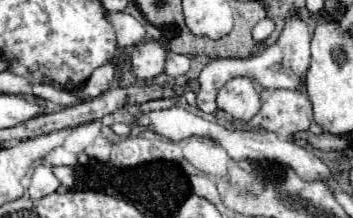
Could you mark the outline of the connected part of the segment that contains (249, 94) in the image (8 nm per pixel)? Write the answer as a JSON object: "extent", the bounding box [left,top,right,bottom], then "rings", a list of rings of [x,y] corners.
{"extent":[217,76,261,122],"rings":[[[237,76],[237,78],[231,78],[219,90],[217,104],[223,112],[231,114],[233,118],[249,122],[261,108],[261,96],[251,78]]]}

